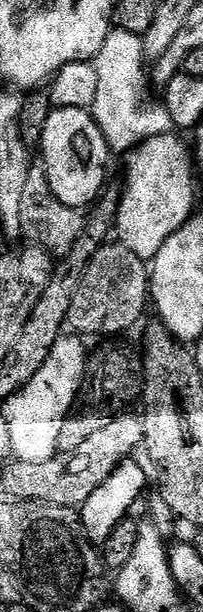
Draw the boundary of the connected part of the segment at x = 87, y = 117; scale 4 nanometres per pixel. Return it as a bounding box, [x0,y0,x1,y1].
[40,108,112,211]

